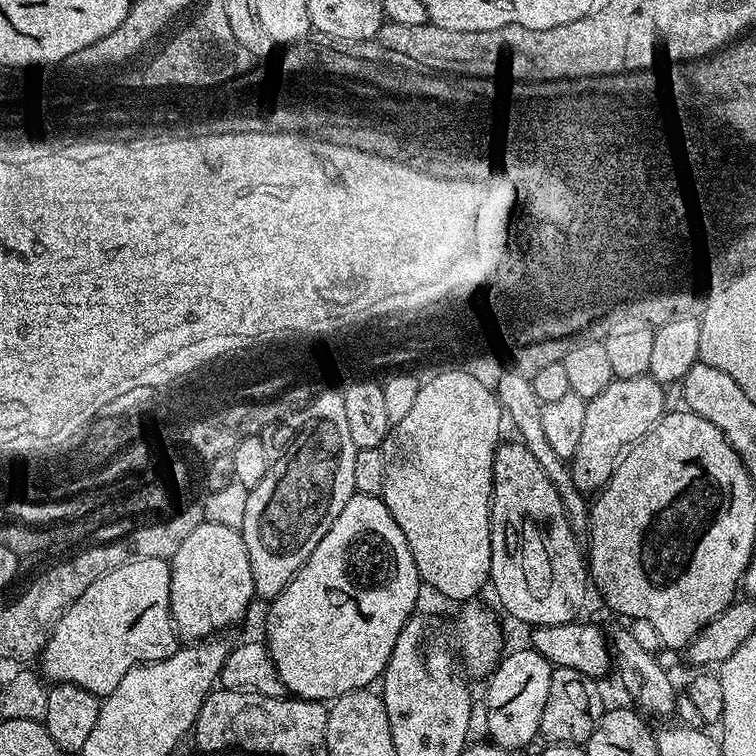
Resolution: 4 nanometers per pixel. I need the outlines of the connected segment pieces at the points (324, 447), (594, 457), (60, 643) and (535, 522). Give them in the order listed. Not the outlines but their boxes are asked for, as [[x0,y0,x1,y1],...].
[[238,390,357,602],[570,374,665,494],[38,558,178,697],[490,442,590,628]]

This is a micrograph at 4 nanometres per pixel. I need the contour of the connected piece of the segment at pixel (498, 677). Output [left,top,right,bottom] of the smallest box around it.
[486,646,554,750]

